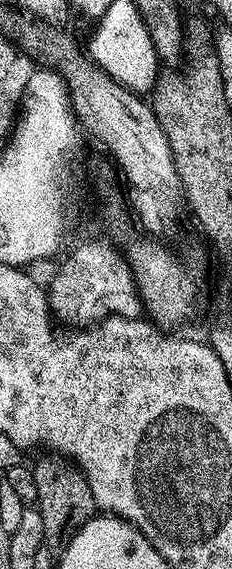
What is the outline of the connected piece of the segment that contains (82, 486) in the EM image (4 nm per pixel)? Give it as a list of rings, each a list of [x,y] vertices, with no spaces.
[[[44,453],[37,463],[31,464],[38,510],[42,517],[42,529],[44,541],[49,551],[53,553],[63,552],[69,541],[97,514],[98,508],[94,497],[90,493],[90,485],[86,477],[75,463],[55,454]]]

